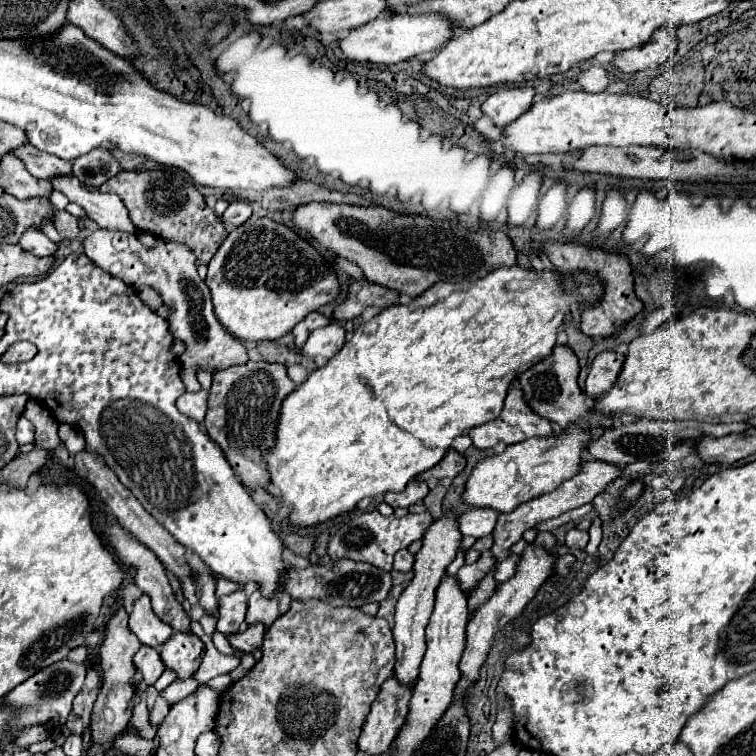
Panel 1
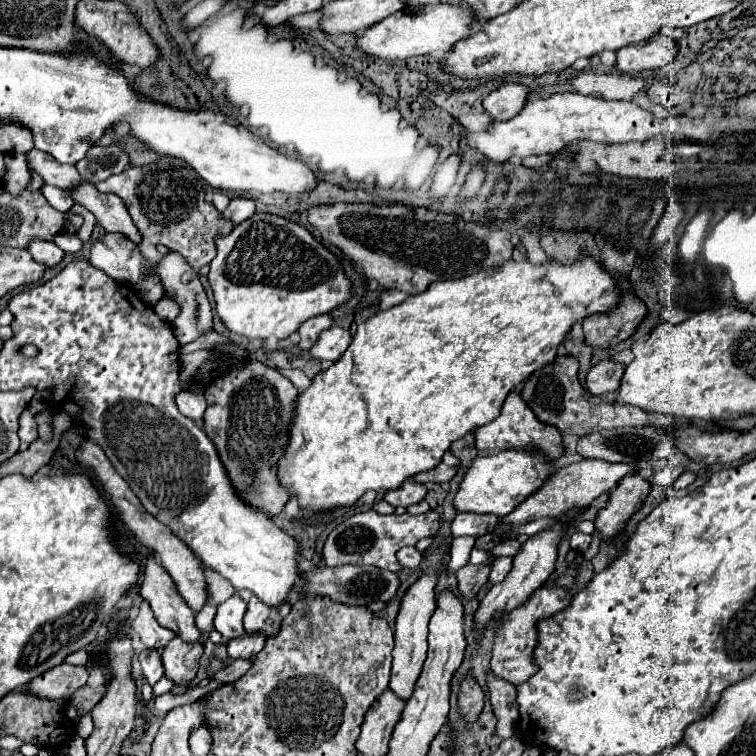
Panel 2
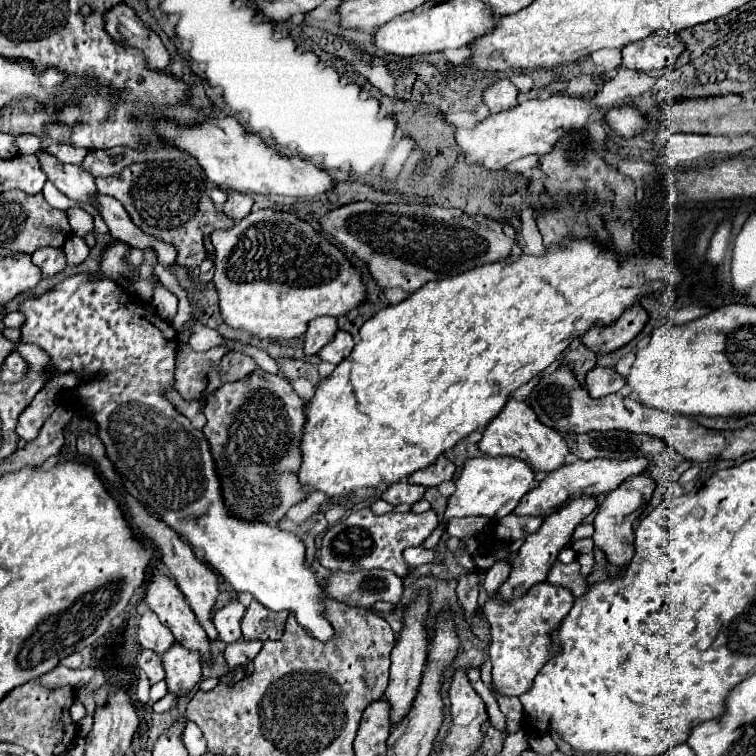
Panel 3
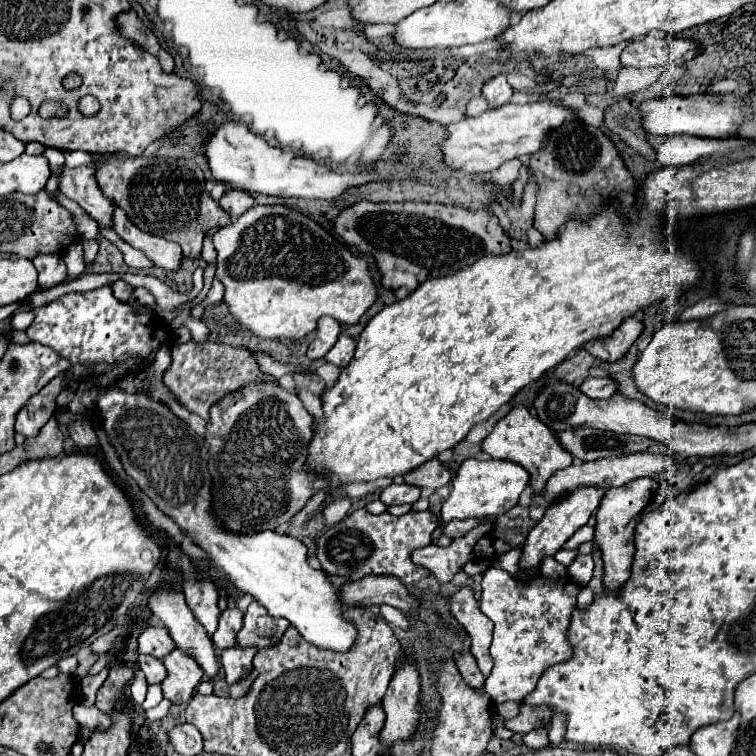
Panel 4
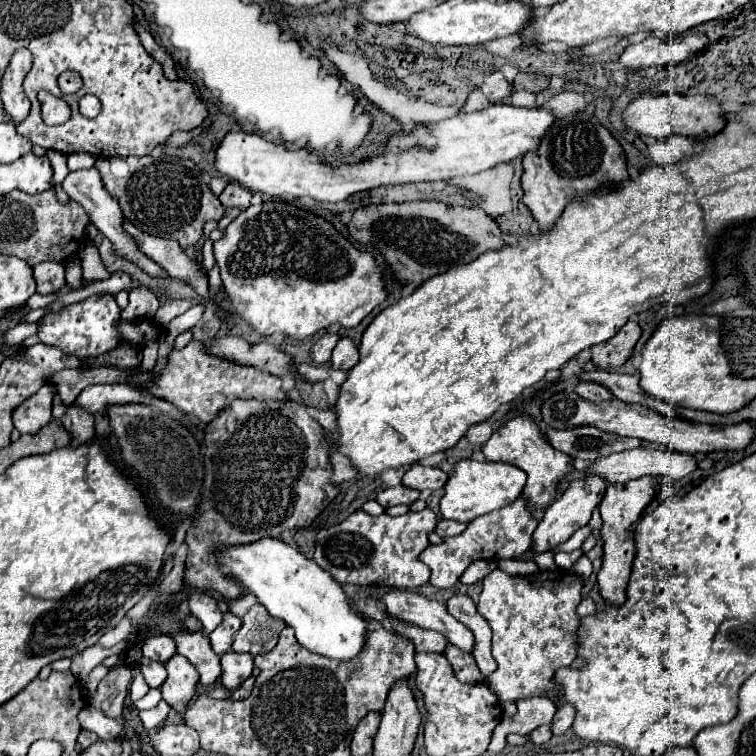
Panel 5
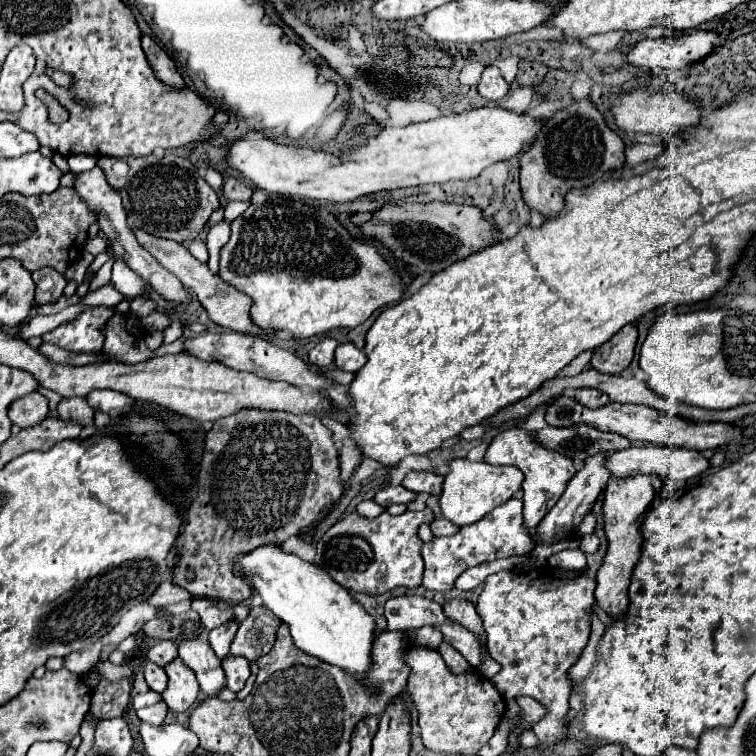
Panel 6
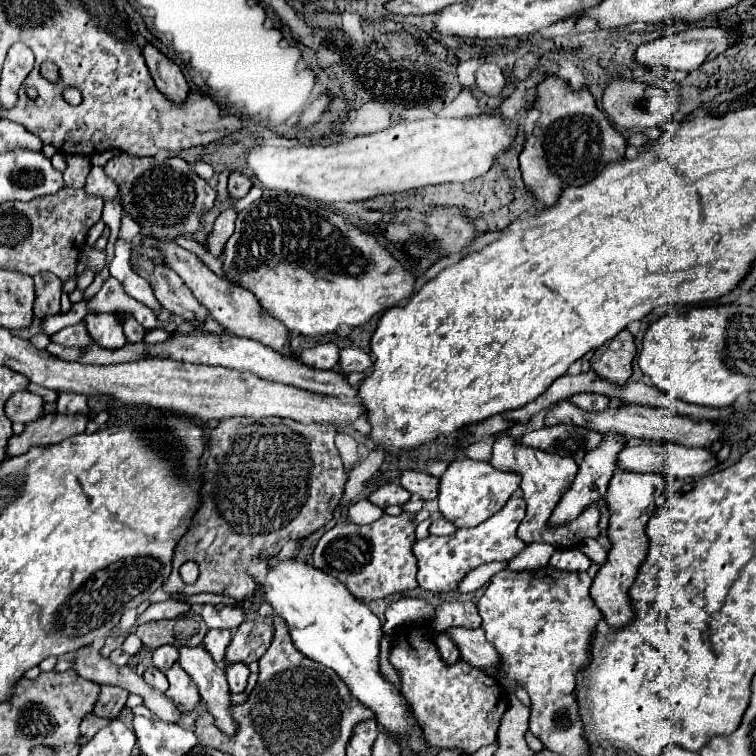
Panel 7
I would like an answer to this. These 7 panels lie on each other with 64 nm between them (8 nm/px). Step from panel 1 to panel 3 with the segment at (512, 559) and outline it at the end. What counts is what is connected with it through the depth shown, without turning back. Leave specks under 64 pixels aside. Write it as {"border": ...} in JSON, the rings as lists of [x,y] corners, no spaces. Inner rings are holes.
{"border":[[[496,560],[490,570],[486,570],[484,588],[488,592],[488,600],[484,604],[484,614],[490,622],[490,634],[492,634],[492,646],[490,646],[490,662],[492,662],[492,680],[498,692],[520,696],[530,686],[534,676],[540,672],[548,656],[552,654],[548,650],[550,632],[558,628],[560,620],[570,612],[574,604],[574,596],[570,590],[552,586],[548,581],[532,586],[532,590],[526,592],[520,600],[512,600],[508,604],[492,600],[500,584],[508,578],[510,564],[504,560]]]}

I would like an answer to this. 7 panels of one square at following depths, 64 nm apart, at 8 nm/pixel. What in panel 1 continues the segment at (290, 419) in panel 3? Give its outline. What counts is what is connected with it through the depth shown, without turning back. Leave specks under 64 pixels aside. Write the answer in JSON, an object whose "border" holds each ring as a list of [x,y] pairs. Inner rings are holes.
{"border":[[[246,362],[244,366],[232,366],[212,376],[212,388],[206,412],[206,432],[220,444],[226,460],[232,464],[236,476],[248,490],[254,486],[268,486],[268,472],[260,460],[258,448],[270,448],[274,444],[274,428],[282,400],[294,390],[294,382],[286,374],[284,364],[276,362]]]}

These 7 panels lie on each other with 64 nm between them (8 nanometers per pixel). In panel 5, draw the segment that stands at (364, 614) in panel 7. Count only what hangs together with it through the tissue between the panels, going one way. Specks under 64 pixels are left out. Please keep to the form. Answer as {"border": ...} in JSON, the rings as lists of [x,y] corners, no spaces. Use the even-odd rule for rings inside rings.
{"border":[[[266,538],[266,540],[256,540],[252,544],[240,544],[240,546],[228,546],[216,552],[218,564],[224,566],[228,574],[246,590],[252,592],[258,602],[270,612],[274,618],[282,618],[290,628],[296,632],[296,640],[308,648],[310,652],[324,654],[328,658],[336,660],[350,660],[356,658],[358,652],[364,646],[364,632],[366,632],[366,622],[364,618],[352,610],[342,586],[326,572],[322,570],[314,560],[308,560],[296,546],[290,546],[288,542],[280,538]]]}

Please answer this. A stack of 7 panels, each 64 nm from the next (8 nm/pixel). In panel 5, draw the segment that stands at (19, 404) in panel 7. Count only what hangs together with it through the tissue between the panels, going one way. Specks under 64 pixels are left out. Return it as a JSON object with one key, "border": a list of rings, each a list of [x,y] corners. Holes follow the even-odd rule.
{"border":[[[46,384],[34,396],[24,400],[12,414],[14,428],[20,434],[36,434],[44,424],[48,424],[52,420],[54,394],[56,394],[56,386]]]}

